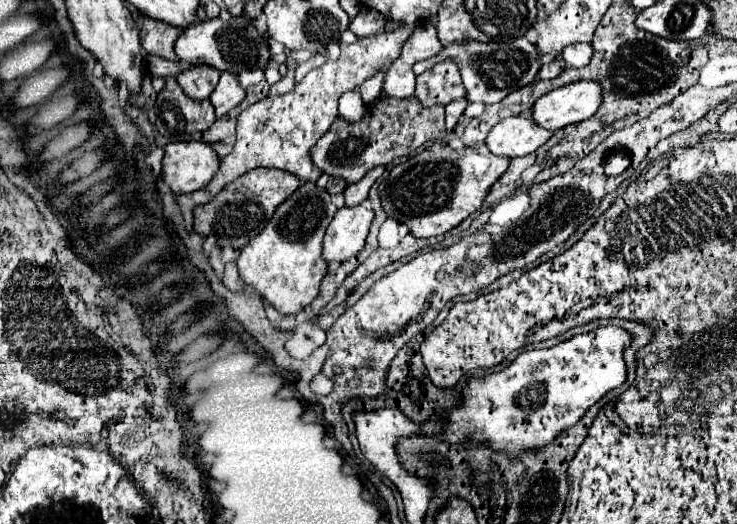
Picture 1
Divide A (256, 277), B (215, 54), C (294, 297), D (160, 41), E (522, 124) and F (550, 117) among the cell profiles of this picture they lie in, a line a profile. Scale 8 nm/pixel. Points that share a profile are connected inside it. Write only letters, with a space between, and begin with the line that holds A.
A C
B
D
E
F

